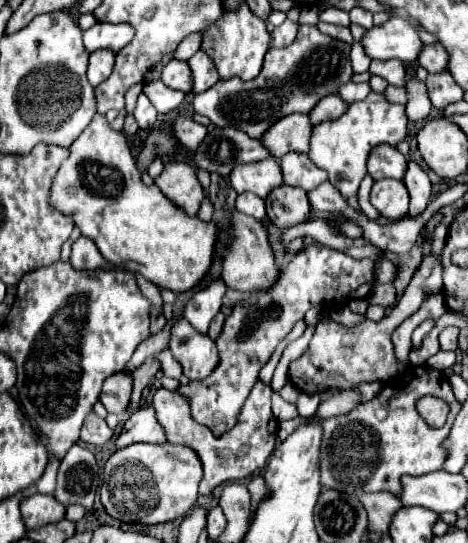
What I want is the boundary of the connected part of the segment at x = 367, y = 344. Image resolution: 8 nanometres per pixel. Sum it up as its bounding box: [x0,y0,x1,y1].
[289,255,443,393]

